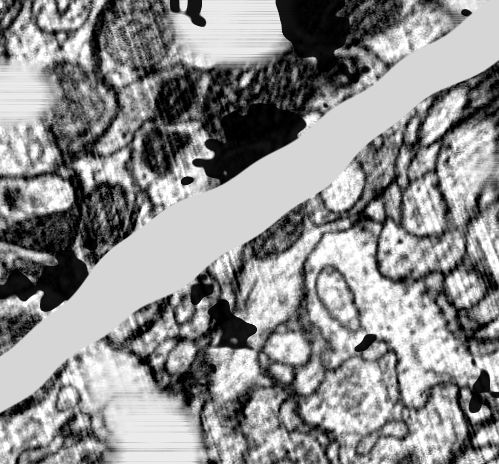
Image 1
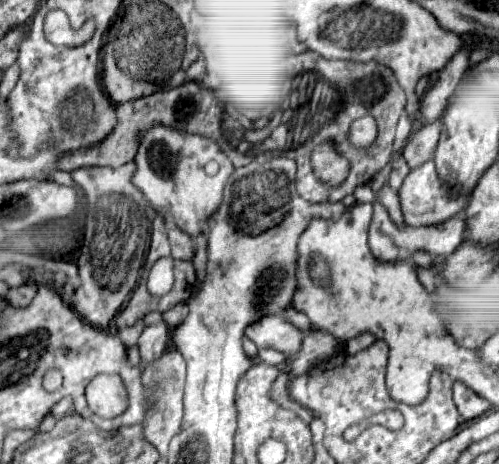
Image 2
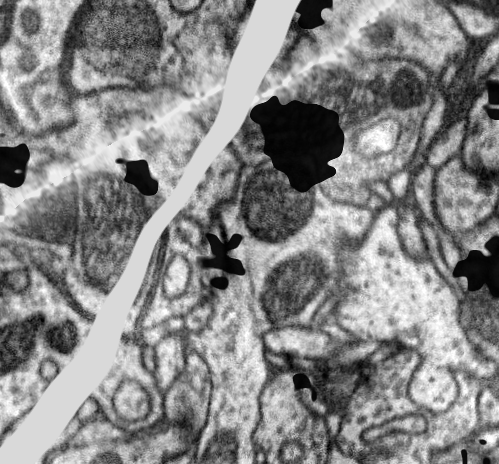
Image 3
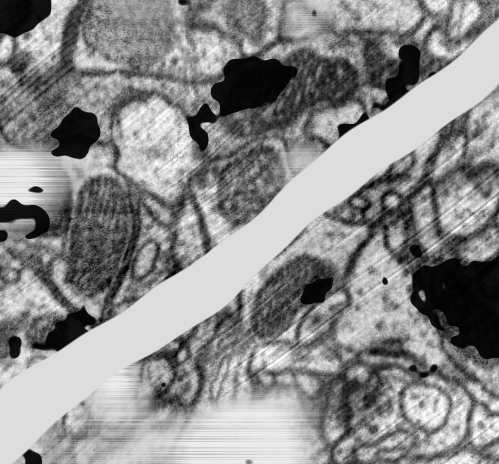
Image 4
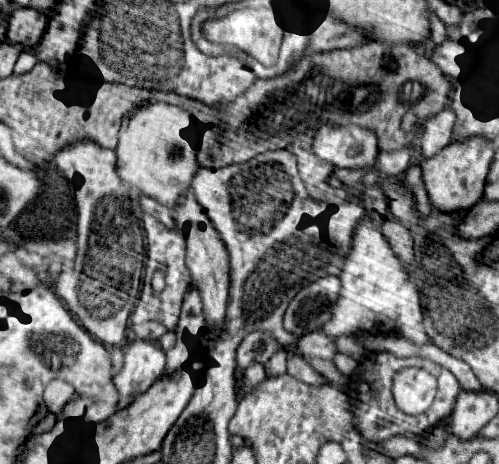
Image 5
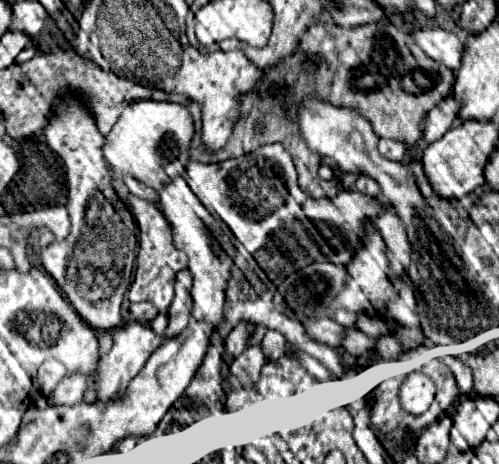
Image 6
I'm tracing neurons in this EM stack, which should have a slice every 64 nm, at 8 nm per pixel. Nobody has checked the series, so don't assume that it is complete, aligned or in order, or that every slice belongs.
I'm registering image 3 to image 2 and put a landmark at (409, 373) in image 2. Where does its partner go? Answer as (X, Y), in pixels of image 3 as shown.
(435, 378)

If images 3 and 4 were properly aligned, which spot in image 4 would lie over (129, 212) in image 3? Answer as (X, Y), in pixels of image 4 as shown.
(119, 211)

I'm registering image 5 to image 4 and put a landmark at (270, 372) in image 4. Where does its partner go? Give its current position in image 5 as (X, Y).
(259, 358)

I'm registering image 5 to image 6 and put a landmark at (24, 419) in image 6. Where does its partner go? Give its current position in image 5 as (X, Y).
(31, 437)

